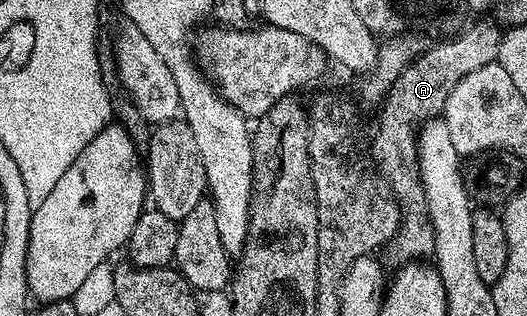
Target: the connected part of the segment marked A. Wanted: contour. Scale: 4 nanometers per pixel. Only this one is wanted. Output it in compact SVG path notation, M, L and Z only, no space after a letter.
M492 19L470 25L463 31L441 40L444 41L441 45L436 45L433 49L425 48L415 61L411 61L401 71L398 79L394 79L379 106L380 122L377 123L376 134L372 137L371 164L386 182L396 204L400 206L400 228L396 230L396 235L390 242L390 250L392 249L393 255L400 263L408 263L413 259L428 259L434 254L434 227L430 223L426 187L422 183L416 146L420 127L431 117L443 114L446 99L450 91L454 91L460 77L470 75L470 71L478 71L478 67L493 64L500 55L501 26Z

